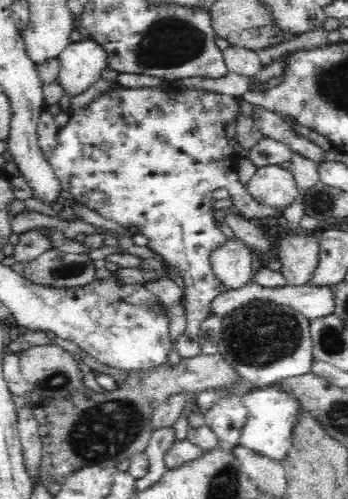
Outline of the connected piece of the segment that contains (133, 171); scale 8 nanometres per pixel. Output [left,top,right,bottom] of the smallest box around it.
[48,81,285,358]

